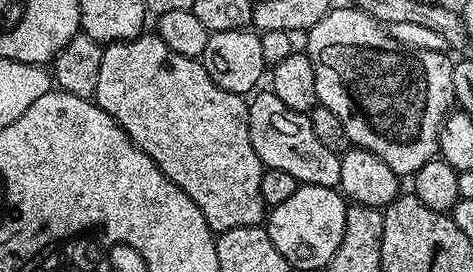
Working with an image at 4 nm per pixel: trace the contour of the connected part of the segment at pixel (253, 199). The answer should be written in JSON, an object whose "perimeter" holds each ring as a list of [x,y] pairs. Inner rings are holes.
{"perimeter":[[[143,33],[123,43],[103,46],[100,77],[96,80],[93,102],[111,115],[126,131],[126,136],[139,147],[177,187],[184,189],[204,213],[210,230],[221,233],[228,229],[256,227],[265,220],[268,208],[260,197],[260,177],[264,170],[248,133],[247,100],[228,93],[208,77],[198,59],[189,59],[164,45],[157,33]]]}

